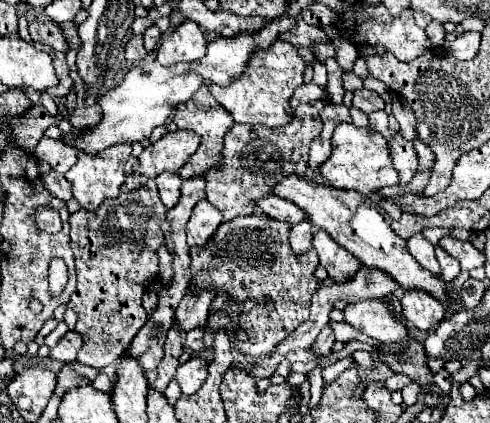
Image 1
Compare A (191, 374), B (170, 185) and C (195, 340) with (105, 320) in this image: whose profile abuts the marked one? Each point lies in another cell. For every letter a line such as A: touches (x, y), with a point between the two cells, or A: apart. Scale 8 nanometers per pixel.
A: apart
B: touches (159, 196)
C: apart

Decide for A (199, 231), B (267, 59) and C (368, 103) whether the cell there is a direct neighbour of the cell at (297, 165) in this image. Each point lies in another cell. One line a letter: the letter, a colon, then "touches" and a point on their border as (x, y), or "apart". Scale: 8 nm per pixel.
A: touches (215, 207)
B: touches (264, 124)
C: apart

